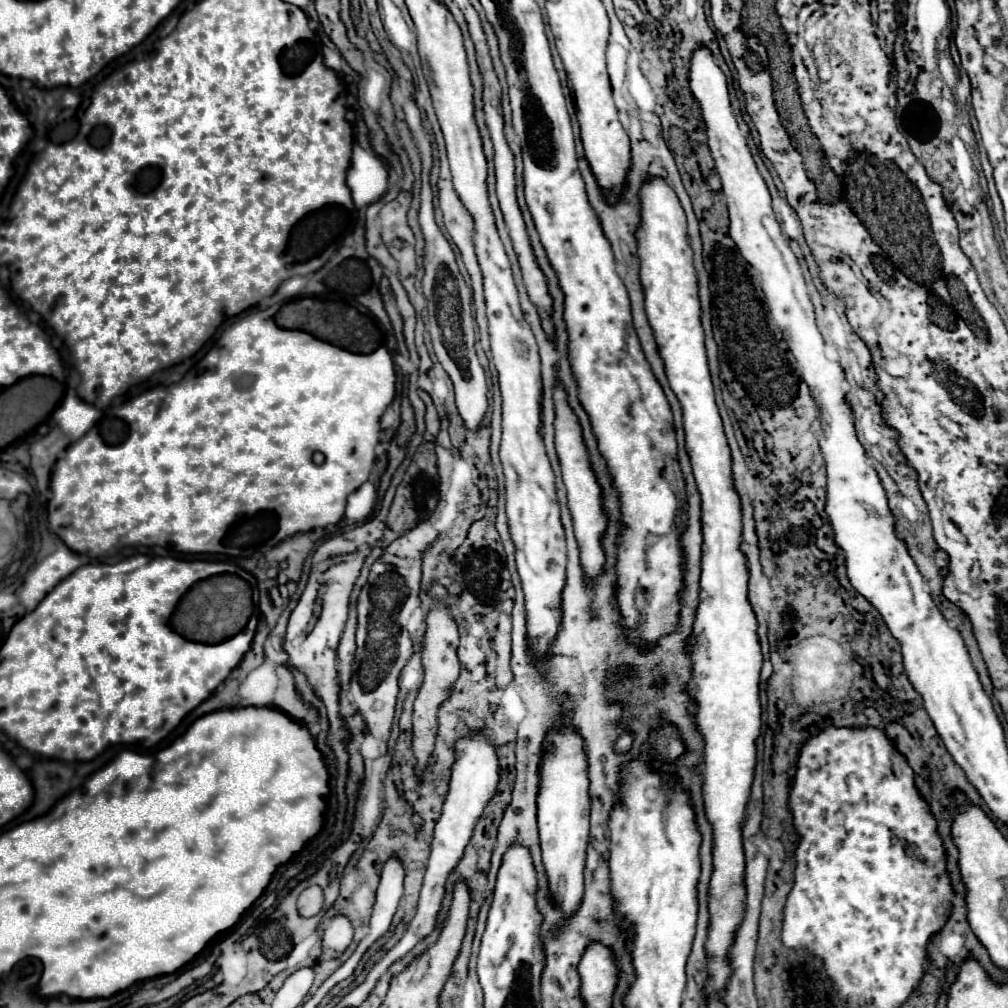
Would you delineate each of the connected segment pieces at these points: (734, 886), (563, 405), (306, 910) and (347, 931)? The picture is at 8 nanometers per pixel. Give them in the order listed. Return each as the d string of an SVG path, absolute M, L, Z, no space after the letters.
M647 180L641 188L641 226L637 230L637 242L641 262L639 278L645 290L645 312L665 362L669 386L683 408L685 446L691 458L693 476L697 474L697 488L701 494L701 604L693 624L693 636L689 640L693 678L687 692L699 706L697 724L705 738L703 798L715 836L715 870L709 884L711 926L707 940L711 978L703 990L705 996L713 996L725 990L729 978L725 956L729 952L729 942L733 942L733 930L737 930L743 914L745 858L741 850L741 824L753 782L755 740L761 730L759 674L763 656L757 636L757 618L749 602L749 566L745 554L741 552L741 498L733 484L731 450L723 432L707 366L699 280L693 266L687 218L679 198L665 180Z
M555 388L555 448L559 454L559 462L561 462L561 472L563 472L563 482L567 486L567 494L569 494L569 510L573 514L573 526L575 526L575 536L579 540L579 548L581 548L581 558L583 558L583 566L587 570L587 574L595 576L601 572L601 564L603 564L603 550L601 550L601 534L607 526L607 516L601 510L601 488L595 482L595 476L591 472L589 460L587 460L587 450L583 446L583 438L581 438L581 426L577 422L575 412L569 408L567 400L565 400L565 390Z
M307 886L297 900L299 914L305 918L315 916L321 910L321 906L323 906L323 890L319 886Z
M335 914L327 924L325 924L325 934L323 934L323 948L331 950L335 954L341 954L353 940L353 926L347 916Z

